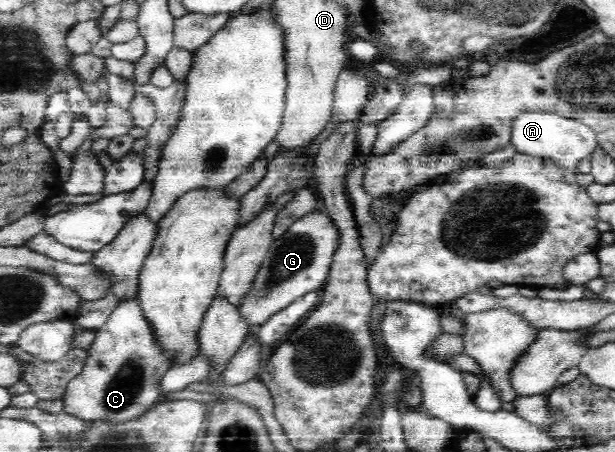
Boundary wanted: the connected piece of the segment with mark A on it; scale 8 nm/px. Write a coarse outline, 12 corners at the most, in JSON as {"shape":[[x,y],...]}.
{"shape":[[518,111],[509,120],[518,153],[574,170],[598,144],[579,119]]}

